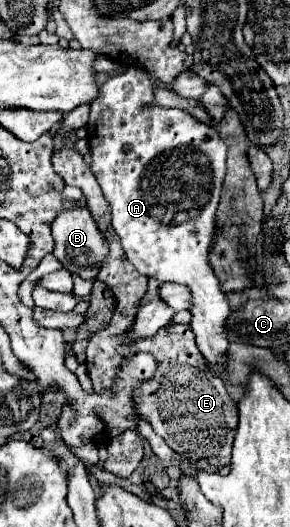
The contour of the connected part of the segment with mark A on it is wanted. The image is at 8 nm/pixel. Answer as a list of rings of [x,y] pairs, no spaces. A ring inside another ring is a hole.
[[[128,67],[126,73],[110,77],[100,87],[100,93],[102,95],[90,105],[88,141],[92,149],[92,173],[112,207],[112,227],[122,241],[128,261],[142,275],[190,287],[194,297],[190,327],[196,335],[196,345],[212,365],[220,365],[230,345],[226,339],[226,321],[232,309],[208,265],[208,251],[226,175],[226,143],[220,139],[216,127],[200,123],[184,109],[164,109],[156,105],[154,79],[144,69]]]

